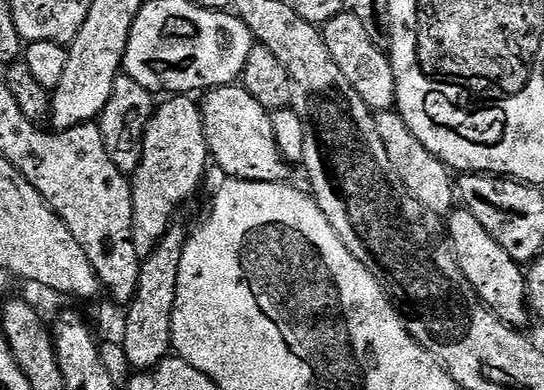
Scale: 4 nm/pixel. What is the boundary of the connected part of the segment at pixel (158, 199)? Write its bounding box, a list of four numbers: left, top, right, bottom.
[130,94,209,258]

